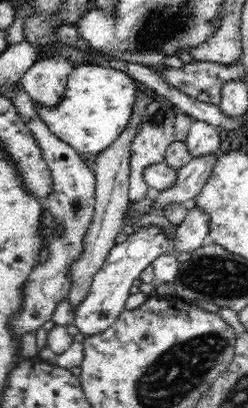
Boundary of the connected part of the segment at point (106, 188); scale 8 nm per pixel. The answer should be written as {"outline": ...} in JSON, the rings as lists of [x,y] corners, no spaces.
{"outline":[[[140,85],[137,91],[135,102],[132,104],[131,118],[128,120],[124,131],[116,138],[108,149],[104,149],[96,155],[95,165],[92,170],[95,175],[95,208],[92,216],[92,223],[88,227],[88,233],[84,235],[84,251],[80,259],[76,259],[70,265],[69,276],[72,285],[68,299],[72,304],[72,310],[82,304],[90,290],[93,277],[104,265],[109,252],[117,245],[116,237],[119,233],[124,233],[124,213],[129,207],[129,163],[130,145],[138,133],[138,125],[142,123],[142,115],[146,111],[148,104],[156,97],[148,89]]]}

